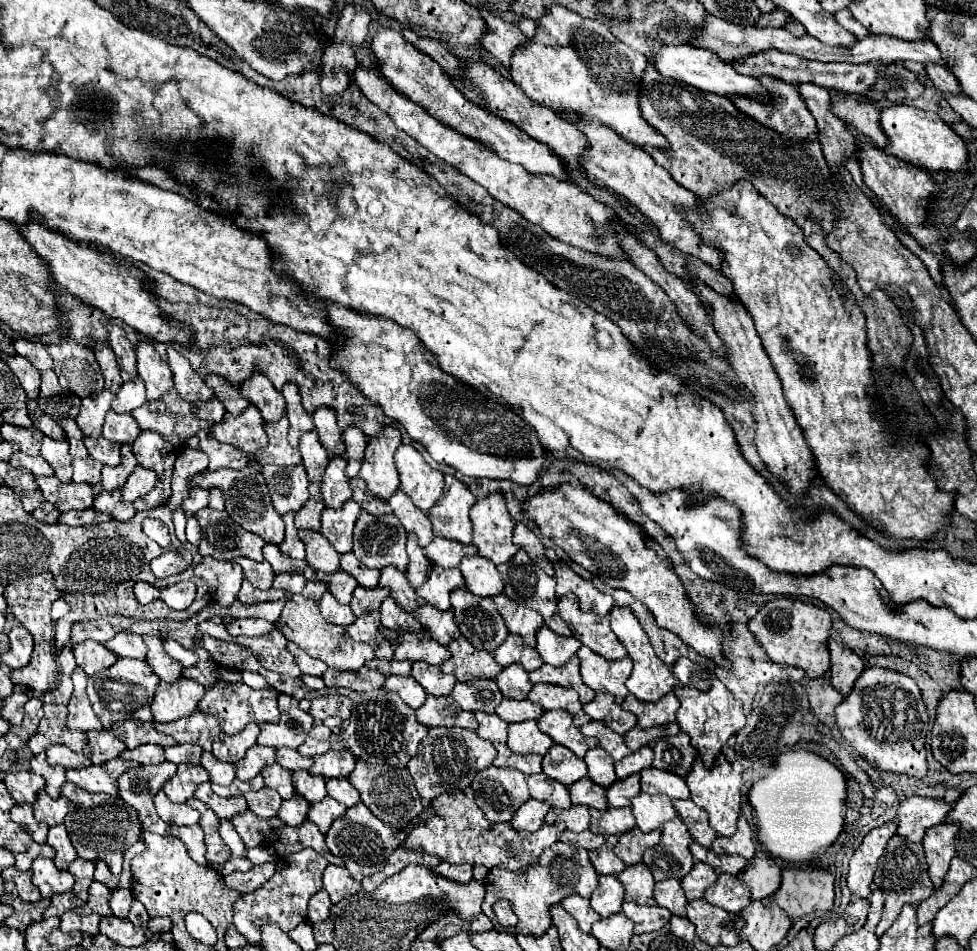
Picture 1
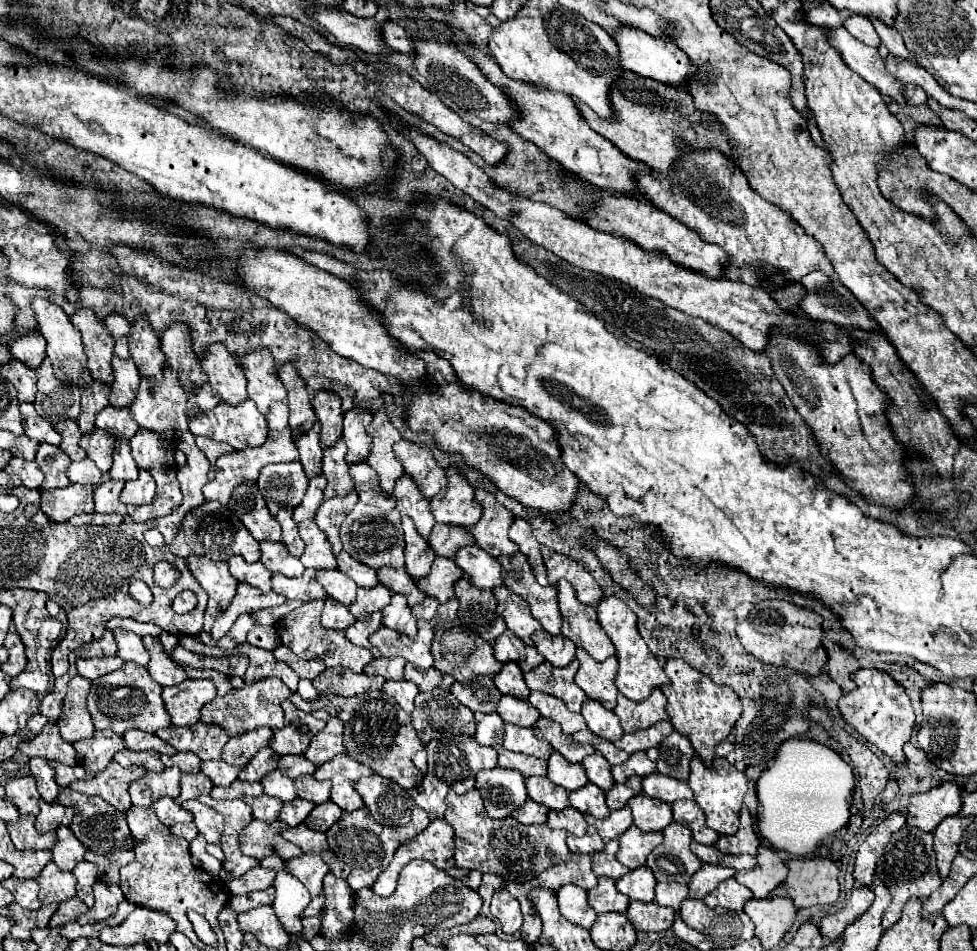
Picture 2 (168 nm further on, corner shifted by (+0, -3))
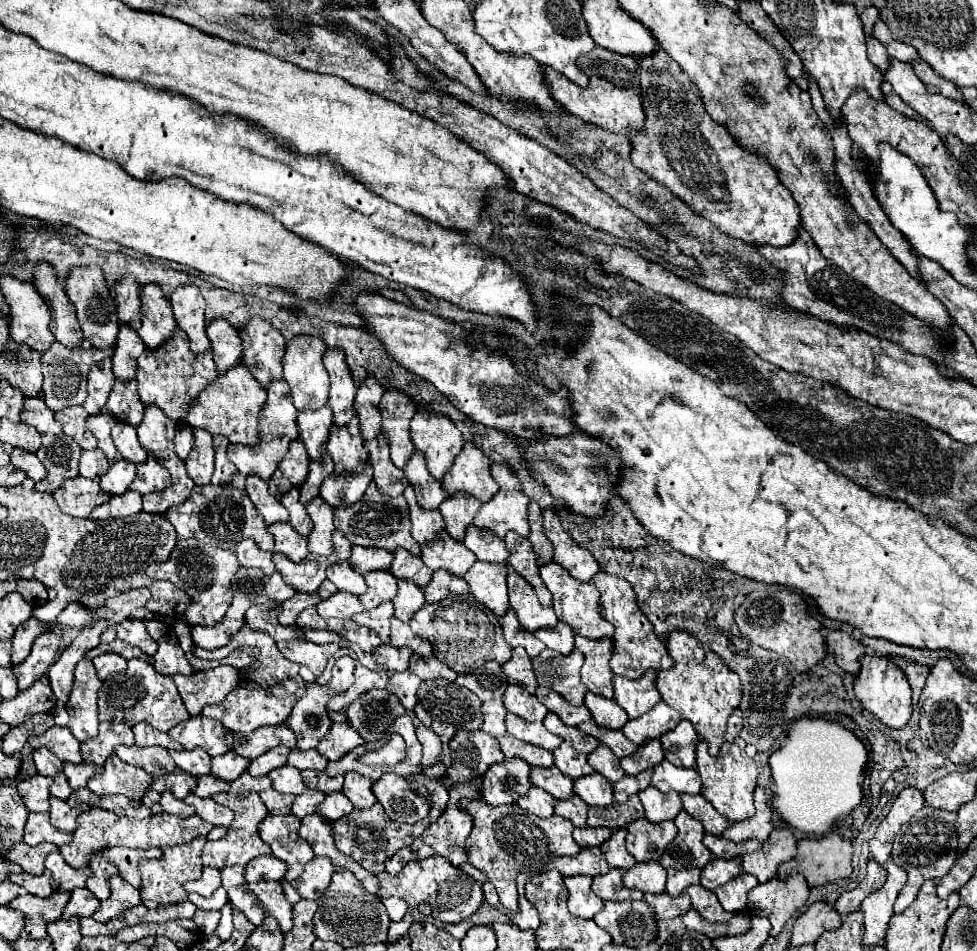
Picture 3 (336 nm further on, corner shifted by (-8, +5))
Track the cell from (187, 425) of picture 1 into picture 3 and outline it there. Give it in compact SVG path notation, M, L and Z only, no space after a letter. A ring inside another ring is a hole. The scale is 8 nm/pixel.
M177 328L175 336L161 344L157 350L145 350L141 358L137 360L137 384L139 384L139 396L145 406L153 404L161 408L171 420L177 424L185 422L185 412L189 412L189 404L193 398L199 396L211 384L217 380L217 368L213 362L211 350L205 354L195 354L189 350L187 336Z

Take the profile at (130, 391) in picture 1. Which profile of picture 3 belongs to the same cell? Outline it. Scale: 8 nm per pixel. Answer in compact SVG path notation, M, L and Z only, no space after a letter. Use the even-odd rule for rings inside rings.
M121 326L113 348L113 374L117 380L133 380L137 374L137 358L145 352L145 344L129 326Z

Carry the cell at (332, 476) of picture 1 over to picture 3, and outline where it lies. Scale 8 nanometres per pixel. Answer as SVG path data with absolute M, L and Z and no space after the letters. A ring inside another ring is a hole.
M353 418L345 426L333 426L327 440L327 452L335 462L335 474L359 472L367 466L367 450L359 432L359 420Z

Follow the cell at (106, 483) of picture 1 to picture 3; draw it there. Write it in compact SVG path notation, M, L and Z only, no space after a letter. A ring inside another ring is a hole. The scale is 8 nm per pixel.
M117 422L111 436L113 436L113 442L115 442L119 454L123 456L123 460L129 460L133 464L141 464L147 460L147 454L141 448L141 444L137 440L137 432L131 424Z

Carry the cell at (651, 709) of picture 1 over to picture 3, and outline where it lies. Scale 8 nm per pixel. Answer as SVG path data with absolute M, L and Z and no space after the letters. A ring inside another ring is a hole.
M649 670L639 680L615 676L613 686L615 686L615 702L629 714L631 720L643 716L661 700L661 694L657 690L657 672L653 670Z

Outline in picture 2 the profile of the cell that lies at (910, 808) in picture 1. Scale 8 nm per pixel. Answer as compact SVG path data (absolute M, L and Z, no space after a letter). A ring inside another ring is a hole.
M943 782L925 794L911 796L907 808L907 824L931 832L947 816L959 814L961 810L961 786L957 782Z

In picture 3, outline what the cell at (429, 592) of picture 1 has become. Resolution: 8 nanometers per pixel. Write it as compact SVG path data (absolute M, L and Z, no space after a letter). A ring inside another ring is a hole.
M445 530L439 534L439 540L421 546L421 560L431 570L447 570L453 576L465 576L465 572L475 564L475 556L463 542L453 540Z

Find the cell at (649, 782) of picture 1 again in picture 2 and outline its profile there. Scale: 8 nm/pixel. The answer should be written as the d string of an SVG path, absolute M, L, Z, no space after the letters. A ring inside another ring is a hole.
M653 772L643 778L643 792L651 798L657 798L657 800L663 800L669 804L673 804L675 800L693 798L693 792L687 782L681 782L677 778L671 778L671 776L665 776L659 772Z

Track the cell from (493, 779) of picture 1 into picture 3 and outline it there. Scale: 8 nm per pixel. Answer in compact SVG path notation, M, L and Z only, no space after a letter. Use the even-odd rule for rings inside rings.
M521 758L489 766L483 776L483 798L487 800L487 804L515 804L519 796L523 796L531 788L529 770L531 766Z

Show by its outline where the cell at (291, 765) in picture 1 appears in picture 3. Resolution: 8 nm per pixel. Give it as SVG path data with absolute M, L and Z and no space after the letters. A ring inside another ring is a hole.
M315 748L311 750L291 750L289 752L289 760L287 760L289 766L295 766L299 770L325 770L327 766L327 758L321 756Z

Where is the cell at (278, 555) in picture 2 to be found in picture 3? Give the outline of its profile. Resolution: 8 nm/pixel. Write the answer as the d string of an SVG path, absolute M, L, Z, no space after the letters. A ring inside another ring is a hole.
M279 522L279 524L271 524L267 526L267 530L273 534L275 538L275 548L273 552L285 554L289 560L293 560L295 564L299 564L301 560L305 560L307 556L307 538L297 534L287 522Z

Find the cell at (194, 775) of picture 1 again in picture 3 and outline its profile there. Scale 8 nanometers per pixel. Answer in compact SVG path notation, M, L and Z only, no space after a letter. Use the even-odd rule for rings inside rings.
M207 774L207 776L197 776L197 786L193 790L193 794L201 796L201 798L211 798L217 792L227 792L229 790L229 782Z

